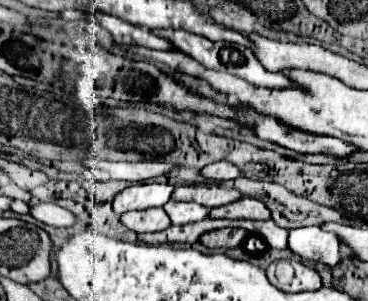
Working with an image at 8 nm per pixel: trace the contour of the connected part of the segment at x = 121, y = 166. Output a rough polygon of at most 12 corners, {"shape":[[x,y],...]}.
{"shape":[[105,162],[107,178],[143,182],[173,166],[149,162]]}

